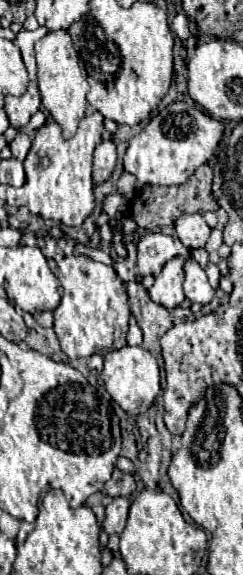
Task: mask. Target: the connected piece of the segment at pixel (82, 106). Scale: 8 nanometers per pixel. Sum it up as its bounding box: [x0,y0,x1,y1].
[36,30,88,140]

